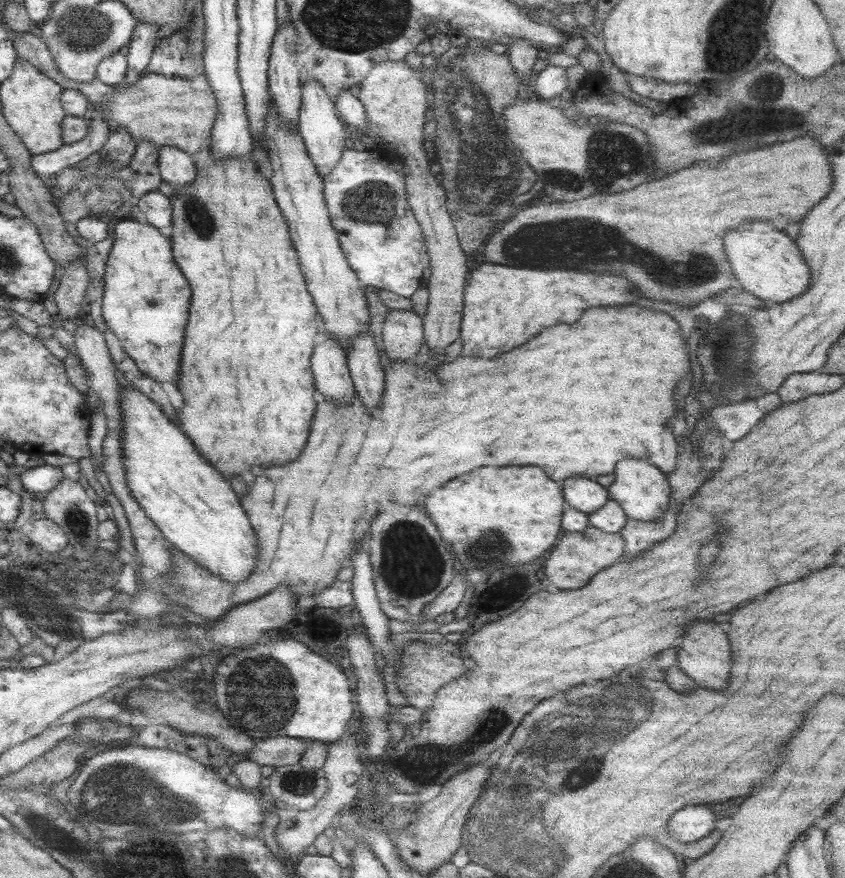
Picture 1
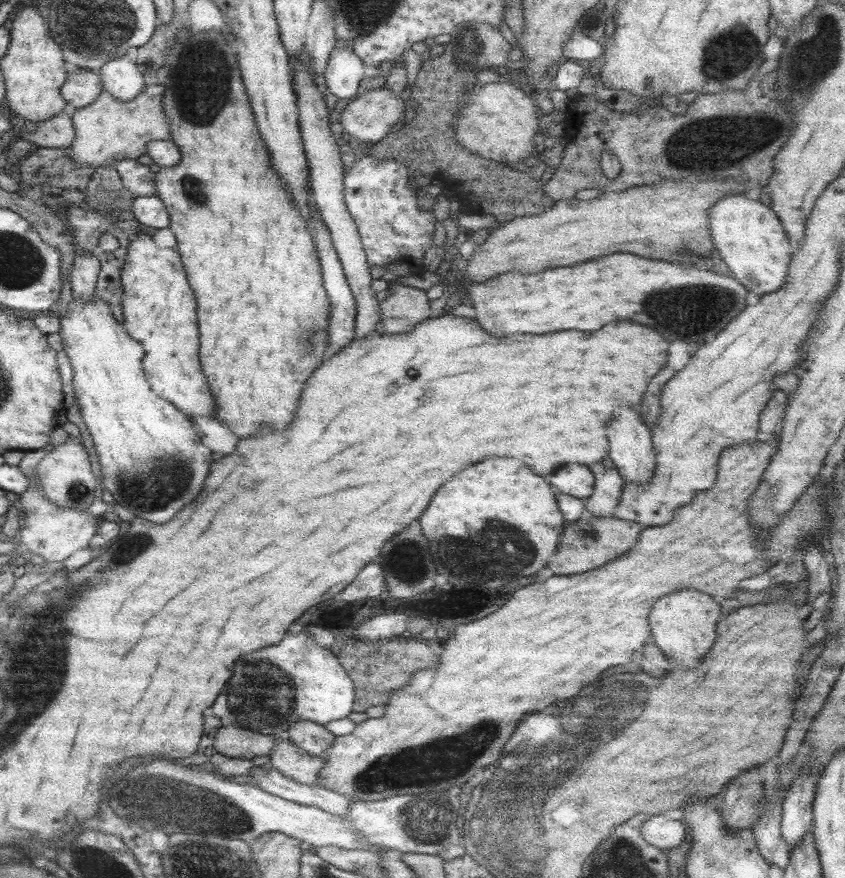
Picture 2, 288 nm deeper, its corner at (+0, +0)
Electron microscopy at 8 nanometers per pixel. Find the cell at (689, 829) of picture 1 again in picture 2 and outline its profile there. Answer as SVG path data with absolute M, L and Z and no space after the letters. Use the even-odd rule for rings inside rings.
M663 814L647 818L641 824L641 836L649 846L659 850L675 848L683 840L687 840L687 826L681 820L667 820Z

